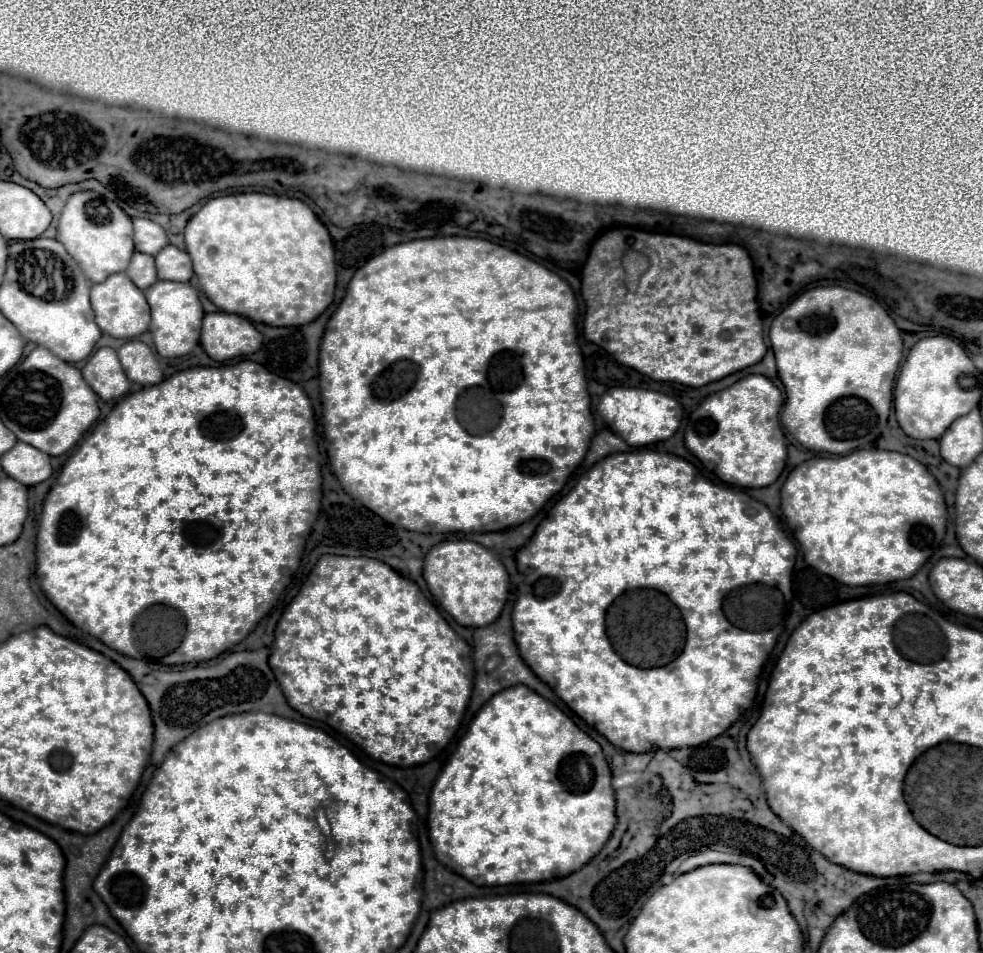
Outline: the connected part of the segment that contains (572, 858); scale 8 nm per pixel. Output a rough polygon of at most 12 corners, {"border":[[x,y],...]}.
{"border":[[524,685],[472,720],[430,843],[476,885],[584,867],[600,745]]}

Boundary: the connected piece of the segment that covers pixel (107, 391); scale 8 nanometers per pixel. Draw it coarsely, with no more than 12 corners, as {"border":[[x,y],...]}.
{"border":[[110,347],[98,349],[82,377],[104,401],[130,381]]}

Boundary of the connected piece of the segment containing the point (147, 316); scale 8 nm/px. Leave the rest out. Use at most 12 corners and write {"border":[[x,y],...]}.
{"border":[[126,273],[92,285],[98,327],[130,339],[148,329],[150,306]]}

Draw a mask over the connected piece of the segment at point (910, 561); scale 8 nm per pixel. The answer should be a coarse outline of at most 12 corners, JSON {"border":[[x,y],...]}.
{"border":[[855,449],[790,471],[806,565],[910,579],[946,533],[920,461]]}

